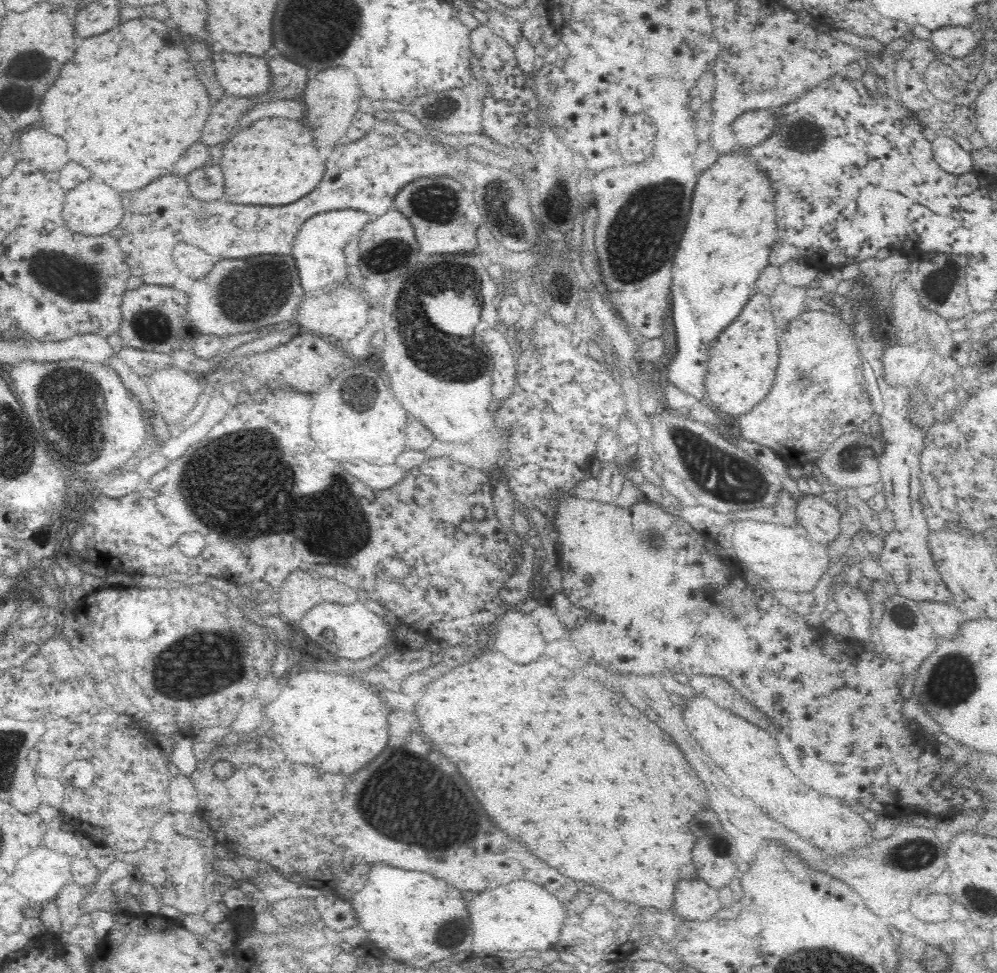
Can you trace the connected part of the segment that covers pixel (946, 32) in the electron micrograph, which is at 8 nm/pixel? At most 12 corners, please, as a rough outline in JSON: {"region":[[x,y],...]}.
{"region":[[949,26],[927,33],[940,52],[961,59],[980,32]]}

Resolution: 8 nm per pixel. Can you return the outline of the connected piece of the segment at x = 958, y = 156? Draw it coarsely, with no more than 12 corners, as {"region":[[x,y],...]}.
{"region":[[930,129],[934,160],[950,174],[972,170],[968,144]]}

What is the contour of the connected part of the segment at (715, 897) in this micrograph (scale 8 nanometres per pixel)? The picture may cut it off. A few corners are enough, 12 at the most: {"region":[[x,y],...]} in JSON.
{"region":[[699,877],[678,881],[673,913],[700,919],[724,899]]}

